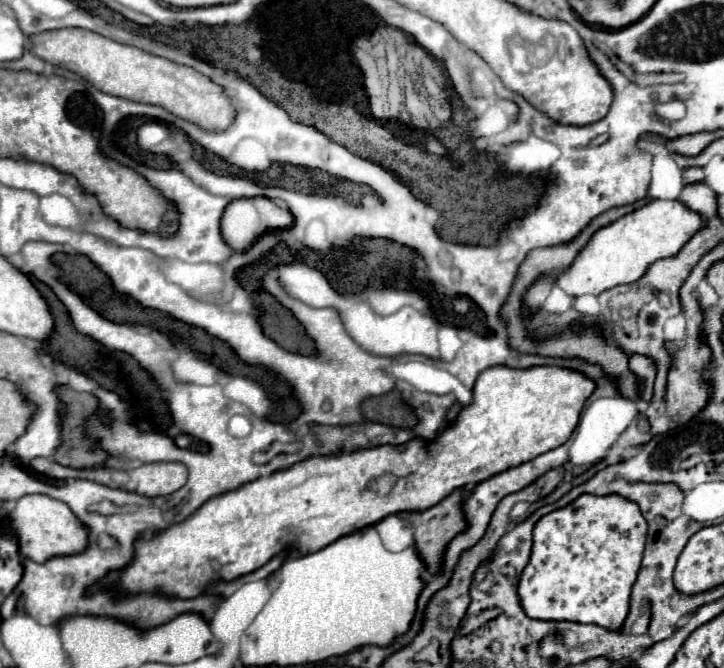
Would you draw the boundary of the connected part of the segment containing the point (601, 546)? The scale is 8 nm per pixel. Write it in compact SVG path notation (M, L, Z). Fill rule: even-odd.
M582 494L566 508L542 516L534 526L534 546L530 562L524 568L518 584L518 596L524 612L536 620L596 624L606 630L620 632L630 610L630 592L642 562L646 528L648 524L638 504L632 504L616 494L614 496Z

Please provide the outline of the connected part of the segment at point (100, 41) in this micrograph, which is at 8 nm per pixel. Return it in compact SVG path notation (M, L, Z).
M82 28L50 30L36 34L30 40L32 54L38 54L38 58L54 66L80 74L104 94L166 108L170 114L180 116L206 132L222 132L230 128L236 118L236 108L226 96L226 90L190 66L152 56L140 48L114 42Z

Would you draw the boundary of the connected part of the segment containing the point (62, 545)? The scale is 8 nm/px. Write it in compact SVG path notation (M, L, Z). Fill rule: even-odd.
M30 494L16 502L16 508L6 514L6 530L20 540L20 554L34 562L48 562L56 556L76 556L88 548L88 530L78 516L60 500L44 494Z

